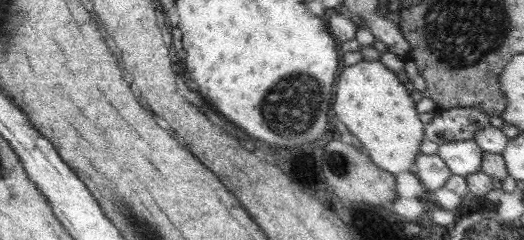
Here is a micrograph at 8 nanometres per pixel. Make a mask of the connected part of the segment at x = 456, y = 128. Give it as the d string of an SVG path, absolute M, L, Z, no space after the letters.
M451 108L435 110L429 123L425 123L427 140L440 145L460 140L469 140L482 128L489 127L489 117L475 108Z

